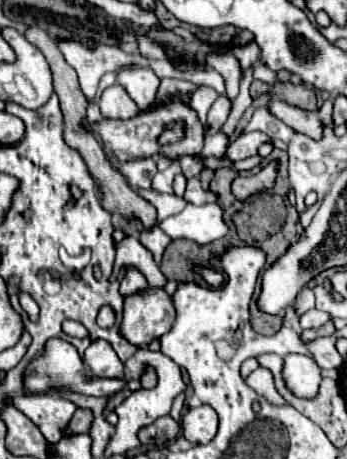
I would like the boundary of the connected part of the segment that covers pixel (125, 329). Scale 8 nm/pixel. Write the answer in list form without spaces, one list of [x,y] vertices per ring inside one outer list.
[[[146,288],[124,298],[124,320],[120,332],[126,340],[144,348],[154,338],[170,330],[174,304],[164,288]]]

